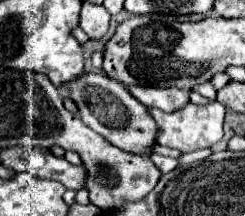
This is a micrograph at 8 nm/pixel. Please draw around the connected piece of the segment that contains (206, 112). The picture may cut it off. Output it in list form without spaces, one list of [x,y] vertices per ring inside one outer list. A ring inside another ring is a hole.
[[[211,102],[207,106],[187,104],[183,110],[177,110],[177,112],[171,112],[171,114],[161,112],[157,108],[151,108],[149,114],[157,122],[157,144],[175,148],[181,154],[195,152],[195,150],[203,150],[203,148],[211,148],[215,142],[219,142],[223,138],[225,106],[221,106],[219,102]]]

